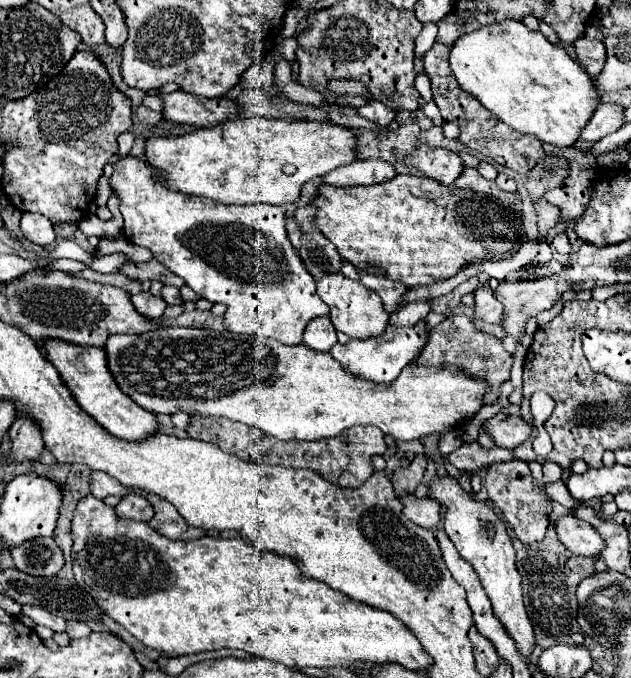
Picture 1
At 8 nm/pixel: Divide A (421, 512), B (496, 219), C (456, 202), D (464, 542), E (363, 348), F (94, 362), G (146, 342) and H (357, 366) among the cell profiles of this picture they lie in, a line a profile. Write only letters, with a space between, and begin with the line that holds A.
A
B C
D
E H
F
G

